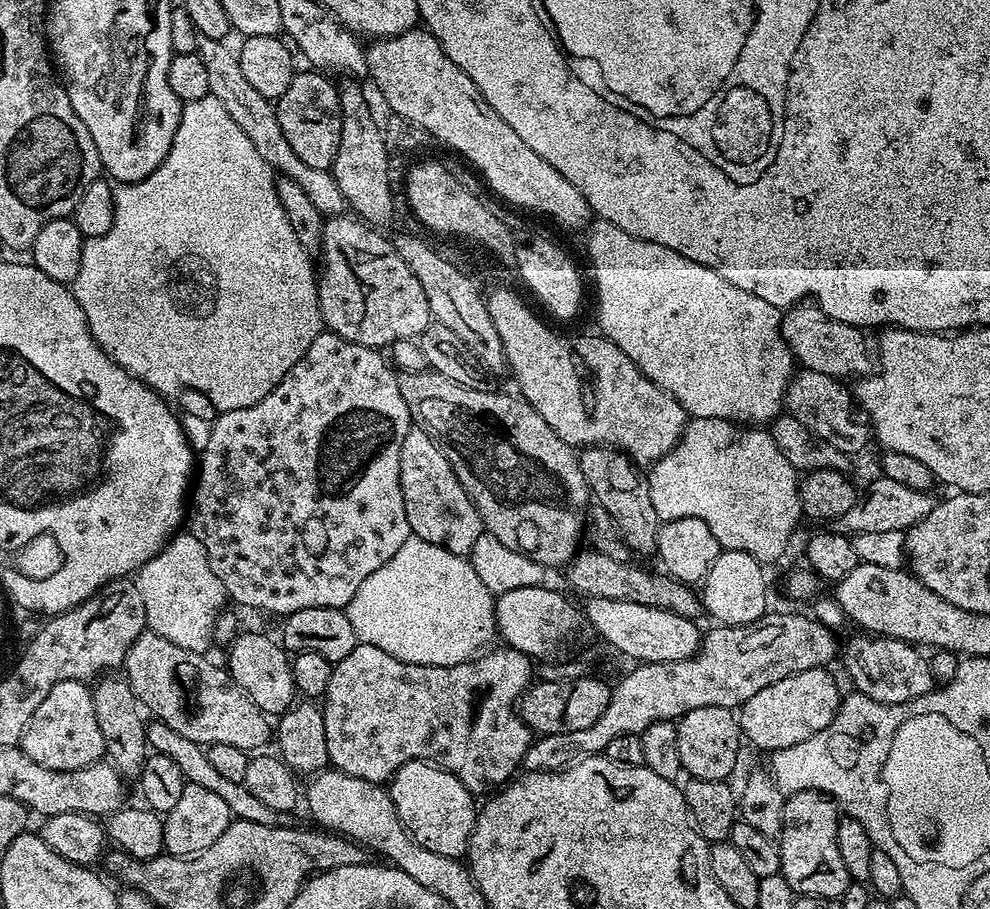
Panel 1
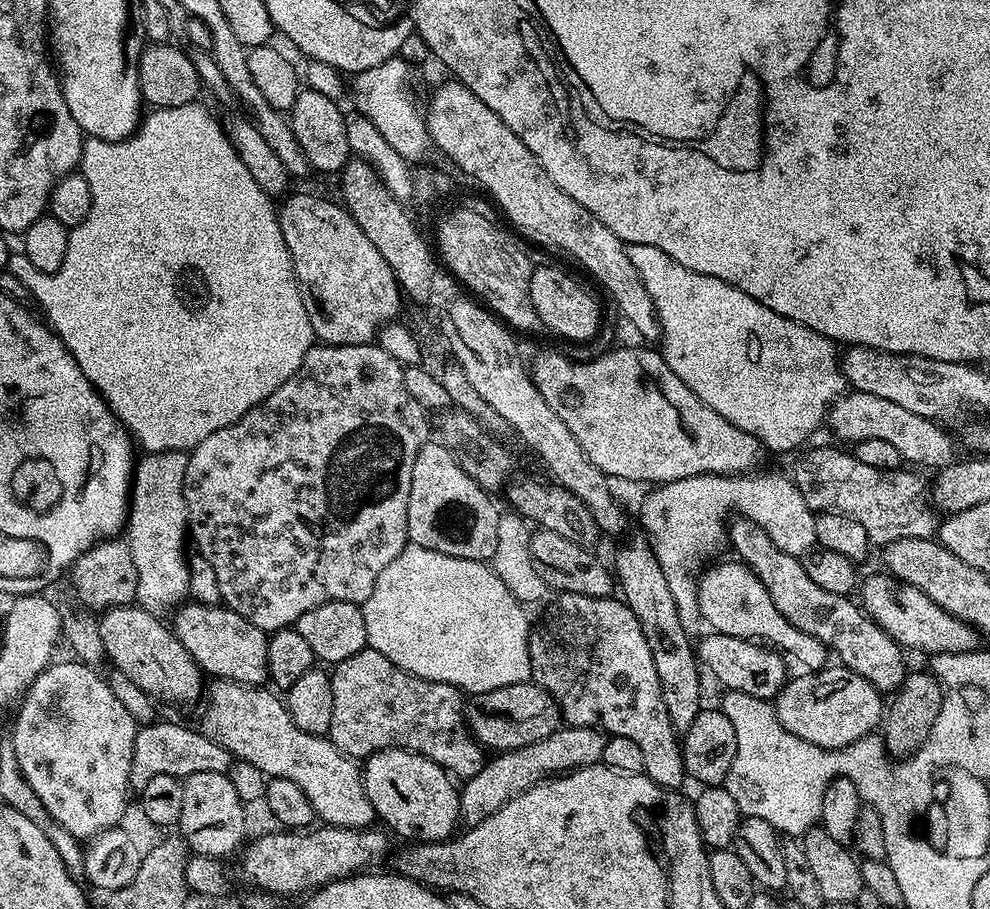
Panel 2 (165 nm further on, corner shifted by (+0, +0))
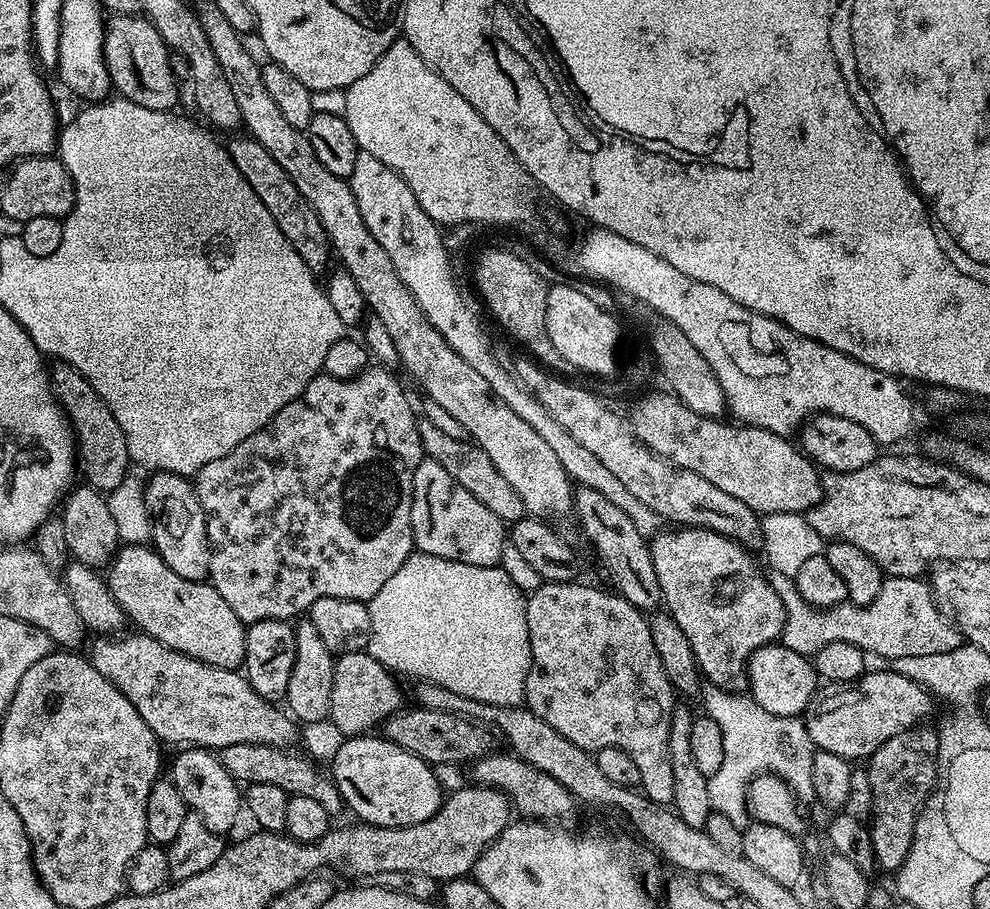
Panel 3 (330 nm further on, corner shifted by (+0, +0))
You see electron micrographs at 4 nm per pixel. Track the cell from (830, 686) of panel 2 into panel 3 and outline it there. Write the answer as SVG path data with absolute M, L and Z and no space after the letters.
M865 671L863 676L851 680L848 684L838 684L813 696L811 702L802 713L806 730L810 734L813 745L821 752L838 754L853 762L871 758L876 751L890 738L905 732L907 728L915 728L932 712L932 696L916 680L903 676L900 672Z

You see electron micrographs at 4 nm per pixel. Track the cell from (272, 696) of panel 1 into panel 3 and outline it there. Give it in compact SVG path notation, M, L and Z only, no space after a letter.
M142 544L121 547L107 565L106 579L108 589L111 590L112 597L118 602L118 606L122 606L125 617L131 623L133 620L140 627L137 629L143 635L152 636L168 648L186 654L195 660L201 660L203 664L213 664L215 668L236 670L243 665L246 650L246 638L244 637L246 626L238 618L238 614L230 610L226 598L218 594L218 590L211 582L178 578L178 574L174 574L174 570L170 570L166 562L162 562L155 548Z

